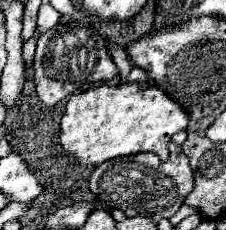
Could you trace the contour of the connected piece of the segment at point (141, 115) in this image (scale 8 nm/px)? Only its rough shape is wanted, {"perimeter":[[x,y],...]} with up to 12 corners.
{"perimeter":[[155,83],[73,95],[63,149],[83,165],[153,151],[189,113]]}

